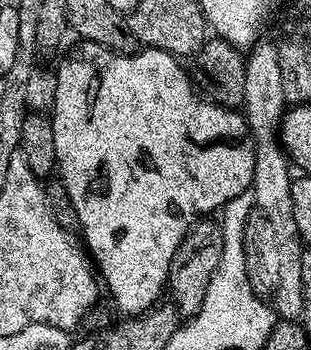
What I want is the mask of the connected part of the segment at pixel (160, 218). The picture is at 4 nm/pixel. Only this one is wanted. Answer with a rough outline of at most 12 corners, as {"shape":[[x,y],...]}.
{"shape":[[80,41],[58,177],[120,315],[192,222],[250,191],[255,140],[168,50]]}

